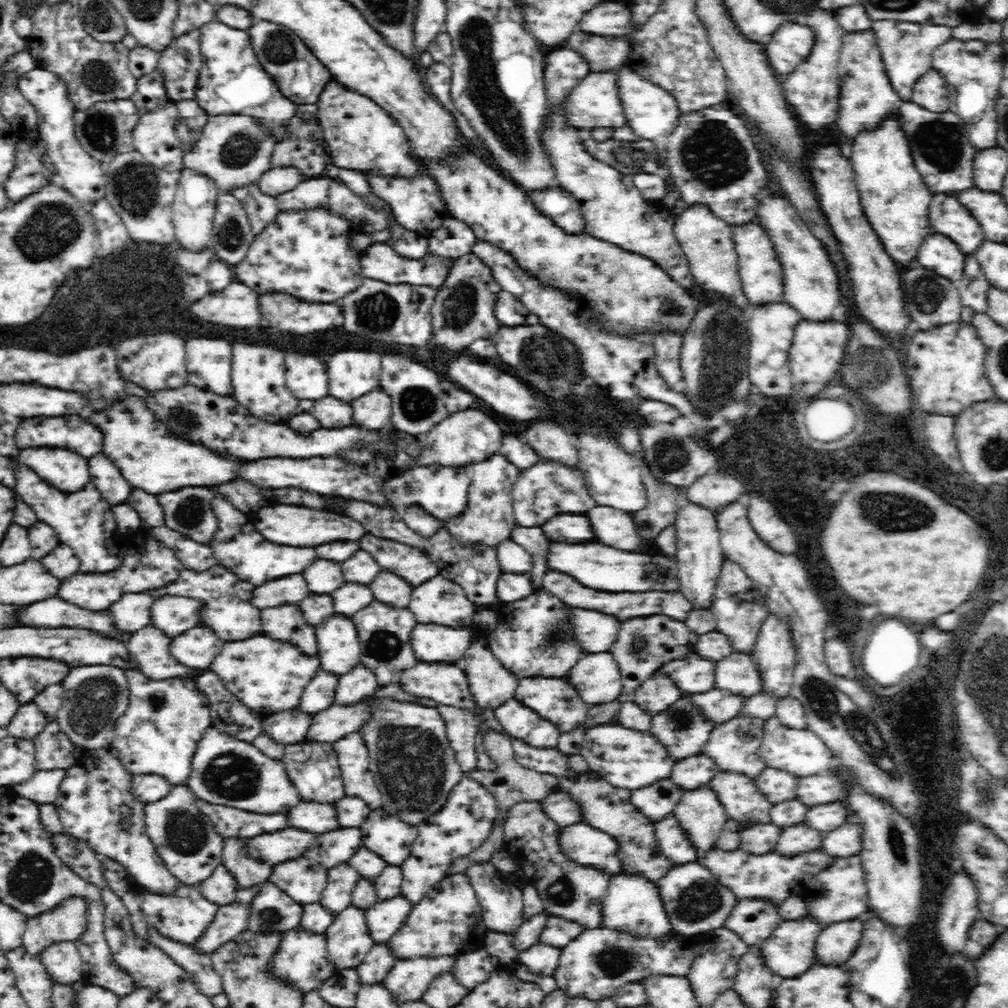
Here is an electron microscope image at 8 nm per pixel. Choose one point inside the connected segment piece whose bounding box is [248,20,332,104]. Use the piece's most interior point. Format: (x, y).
(300, 75)

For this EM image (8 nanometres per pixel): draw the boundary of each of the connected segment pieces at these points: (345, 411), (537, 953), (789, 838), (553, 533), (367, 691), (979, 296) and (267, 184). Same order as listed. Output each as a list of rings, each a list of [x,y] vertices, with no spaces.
[[[325,396],[321,399],[313,400],[313,408],[310,410],[318,422],[326,428],[334,428],[334,426],[350,426],[354,422],[354,412],[352,406],[344,400]]]
[[[538,942],[538,944],[521,951],[519,963],[527,966],[527,969],[532,972],[550,976],[555,974],[555,970],[561,960],[561,954],[561,947],[552,946],[545,942]]]
[[[805,822],[783,827],[775,850],[782,854],[796,855],[821,848],[824,832],[808,826]]]
[[[574,514],[554,516],[542,528],[552,542],[588,542],[588,540],[594,540],[592,524],[586,516],[574,516]]]
[[[364,662],[351,668],[348,673],[340,675],[335,692],[335,702],[340,705],[354,705],[378,690],[378,681],[373,670]]]
[[[973,254],[967,256],[962,278],[954,280],[953,284],[964,307],[973,308],[978,313],[985,312],[991,283]]]
[[[297,166],[272,167],[267,170],[256,182],[266,194],[278,194],[296,188],[307,177]]]

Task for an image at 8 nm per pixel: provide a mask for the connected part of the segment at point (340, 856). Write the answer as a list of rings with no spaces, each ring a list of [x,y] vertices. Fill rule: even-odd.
[[[360,826],[339,827],[320,834],[318,842],[303,856],[331,869],[341,863],[349,862],[361,847],[363,836]]]

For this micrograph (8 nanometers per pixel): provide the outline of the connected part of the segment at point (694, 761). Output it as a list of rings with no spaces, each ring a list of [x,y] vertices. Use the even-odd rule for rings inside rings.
[[[700,753],[698,755],[684,758],[674,765],[672,782],[674,785],[682,786],[684,791],[693,790],[703,785],[708,785],[716,773],[718,765],[712,757]]]

